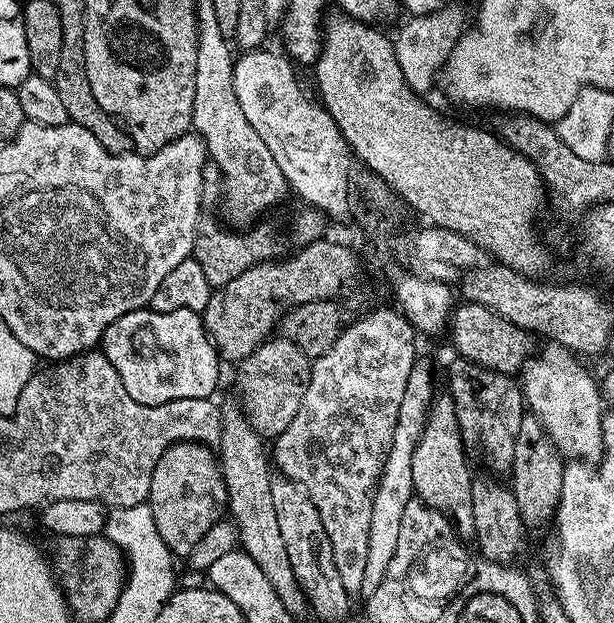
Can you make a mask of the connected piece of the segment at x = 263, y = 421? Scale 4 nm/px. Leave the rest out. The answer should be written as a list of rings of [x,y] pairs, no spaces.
[[[275,336],[261,343],[248,358],[238,363],[239,375],[235,378],[236,384],[239,385],[238,401],[243,407],[243,415],[260,438],[274,440],[281,432],[285,432],[285,428],[289,428],[293,416],[297,416],[297,408],[301,408],[301,400],[305,400],[305,388],[309,388],[311,379],[311,363],[312,359],[307,358],[295,342],[282,336]]]

